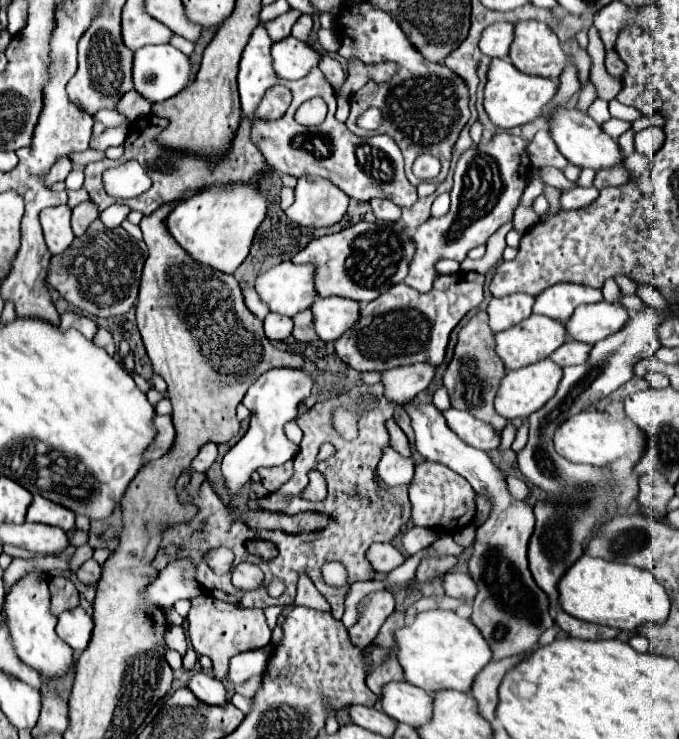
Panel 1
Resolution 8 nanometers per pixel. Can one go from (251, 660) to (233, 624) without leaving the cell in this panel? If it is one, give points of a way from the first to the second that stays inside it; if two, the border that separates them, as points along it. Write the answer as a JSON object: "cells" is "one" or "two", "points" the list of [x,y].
{"cells":"two","points":[[227,679],[229,663],[235,655],[239,655],[239,653],[244,653],[245,651],[252,651],[255,649],[264,648]]}

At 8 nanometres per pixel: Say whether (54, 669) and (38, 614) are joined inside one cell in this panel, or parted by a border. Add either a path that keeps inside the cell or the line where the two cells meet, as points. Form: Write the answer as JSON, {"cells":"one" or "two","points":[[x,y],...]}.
{"cells":"one","points":[[48,642]]}

